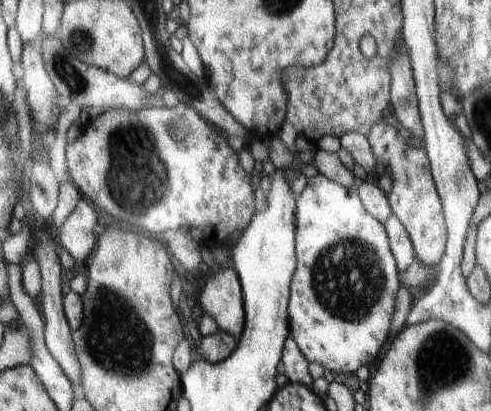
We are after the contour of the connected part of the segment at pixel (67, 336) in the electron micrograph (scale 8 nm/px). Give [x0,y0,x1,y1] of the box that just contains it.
[32,232,82,386]

